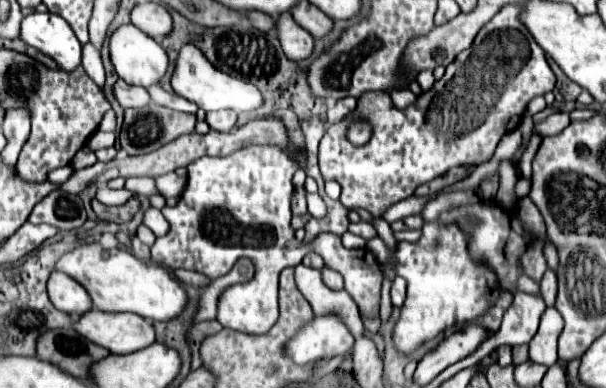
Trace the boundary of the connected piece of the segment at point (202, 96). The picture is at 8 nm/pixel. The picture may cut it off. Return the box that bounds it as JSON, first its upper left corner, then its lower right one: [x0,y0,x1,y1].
[170,42,262,112]

